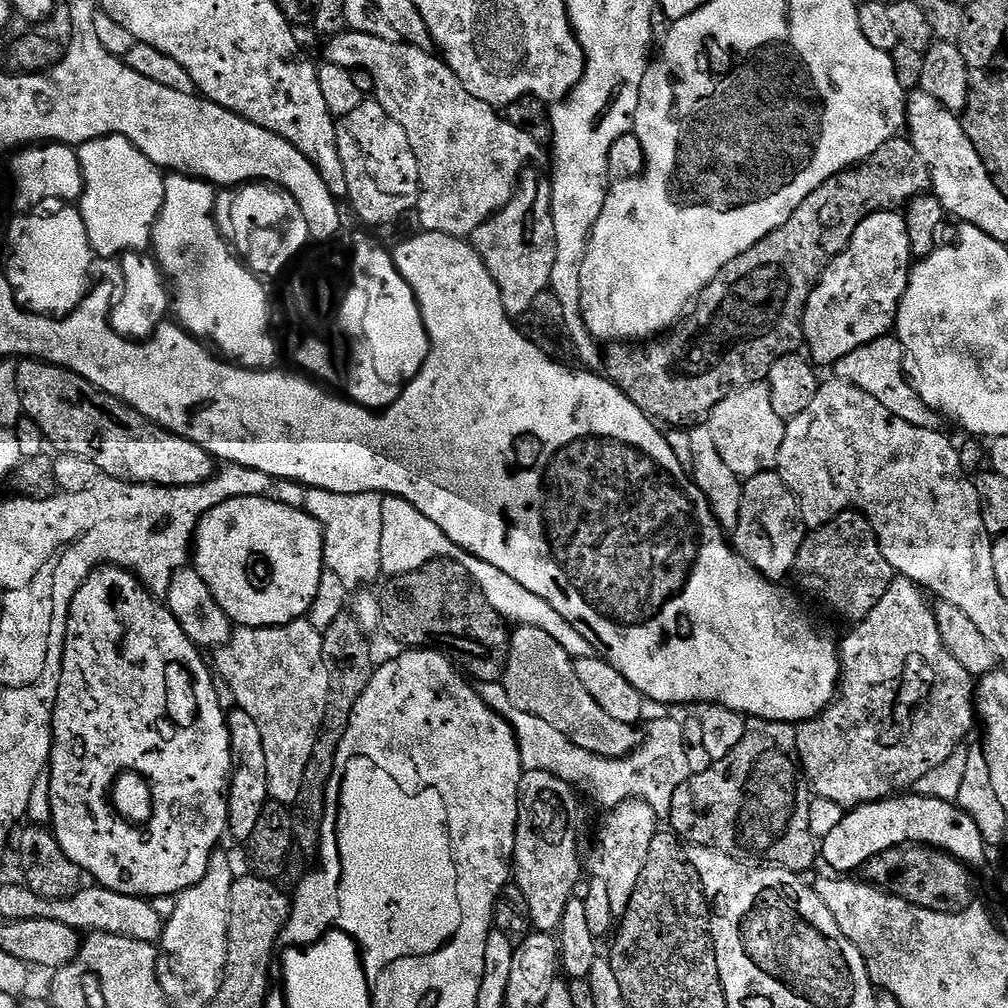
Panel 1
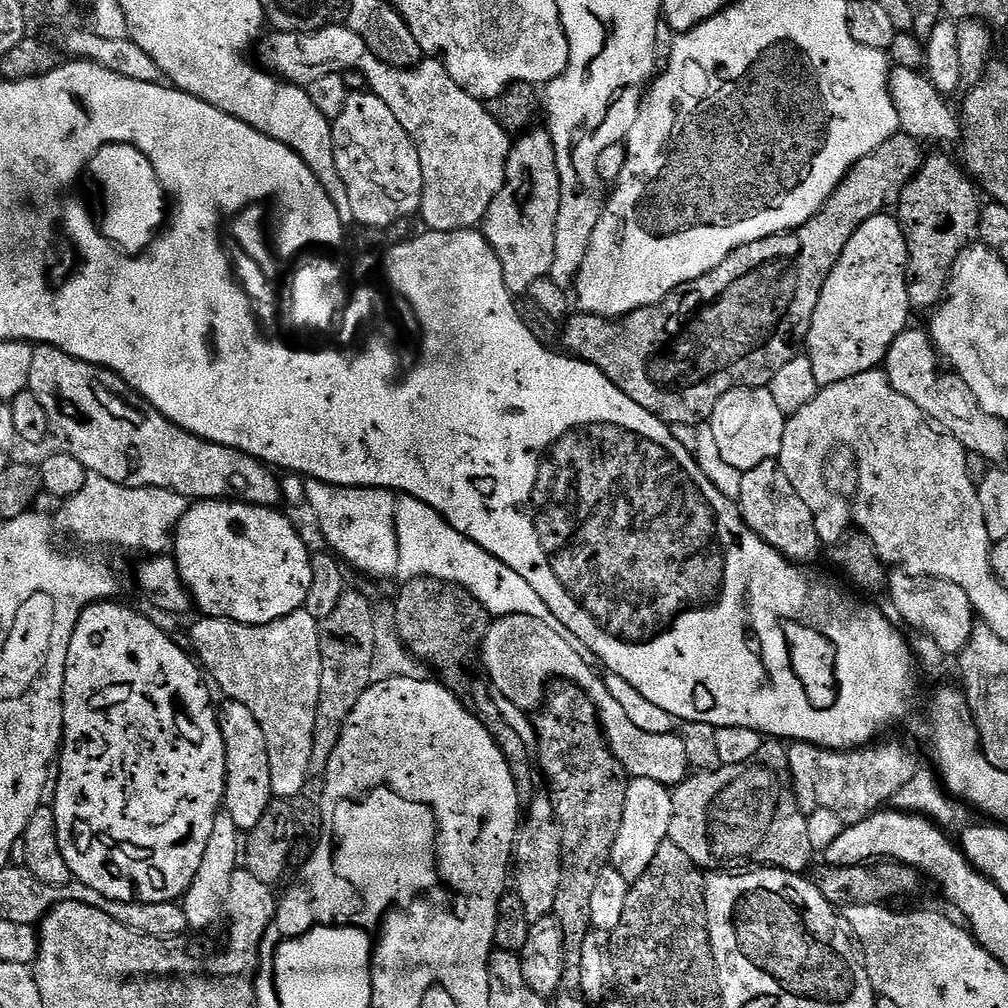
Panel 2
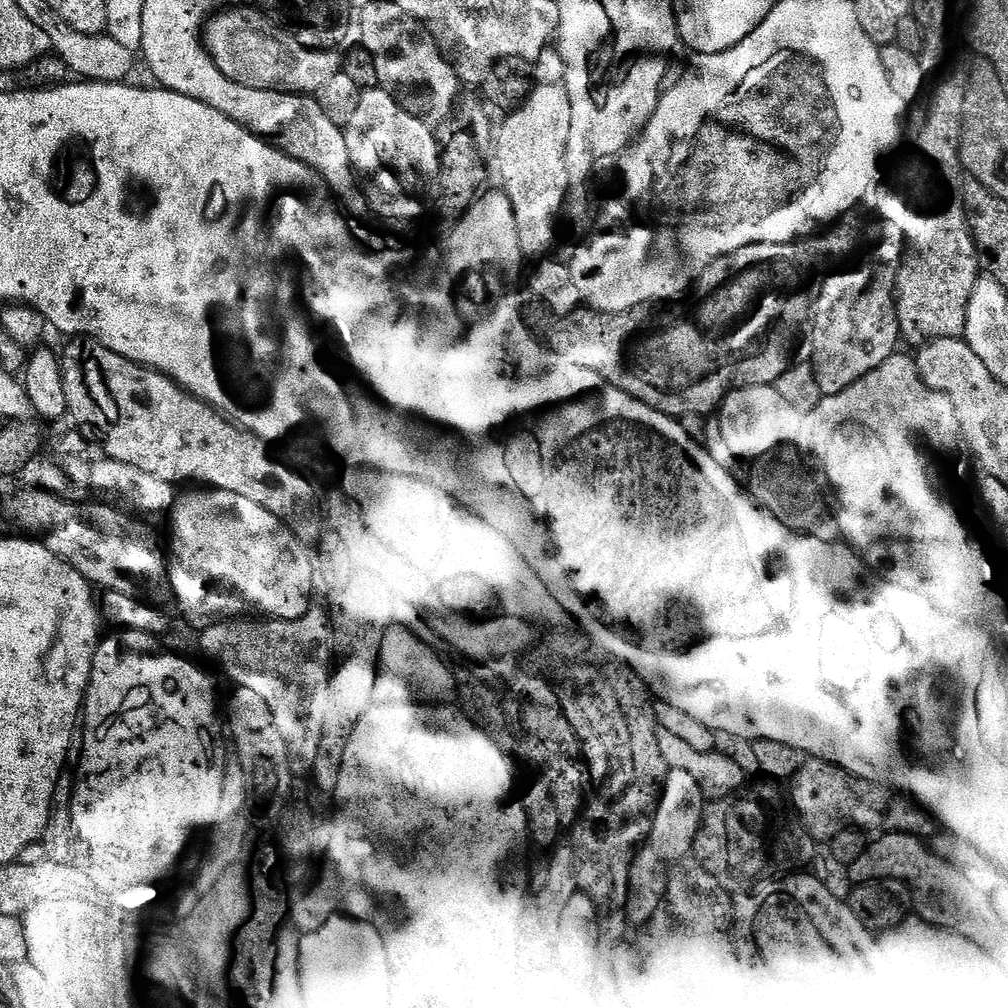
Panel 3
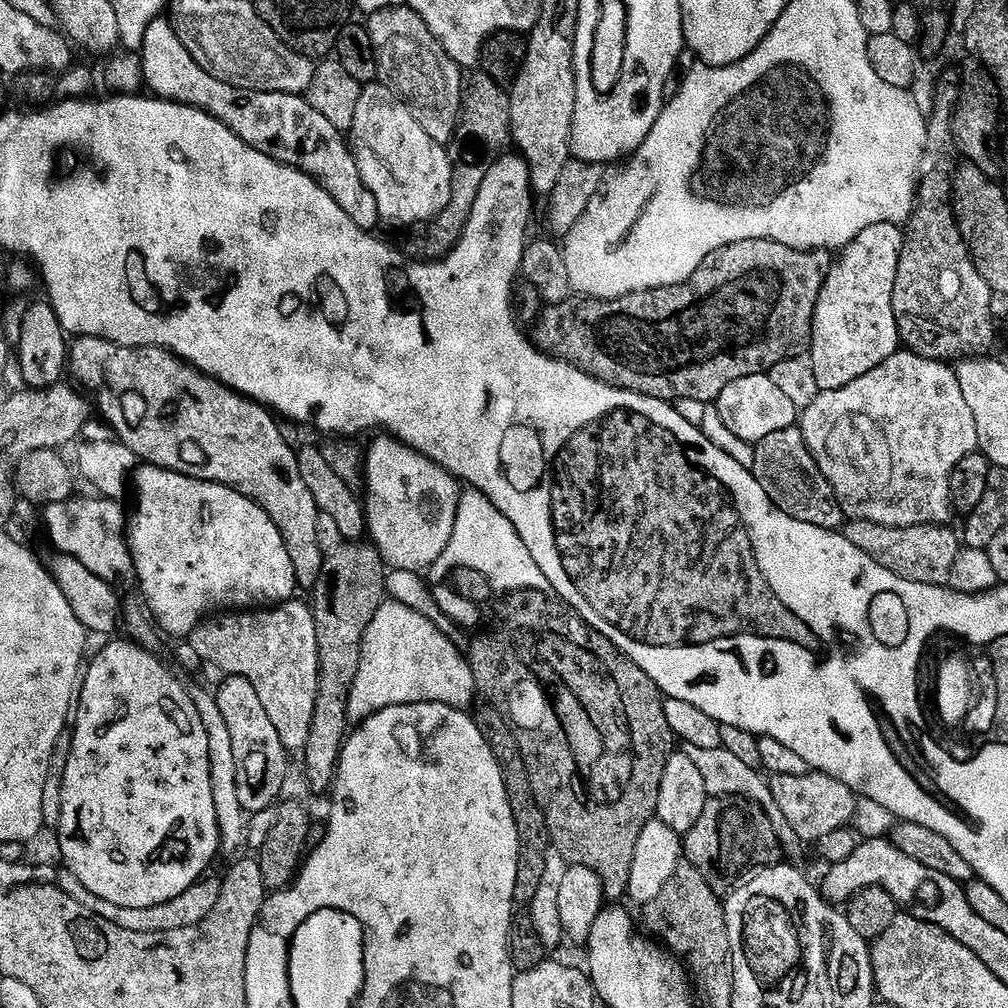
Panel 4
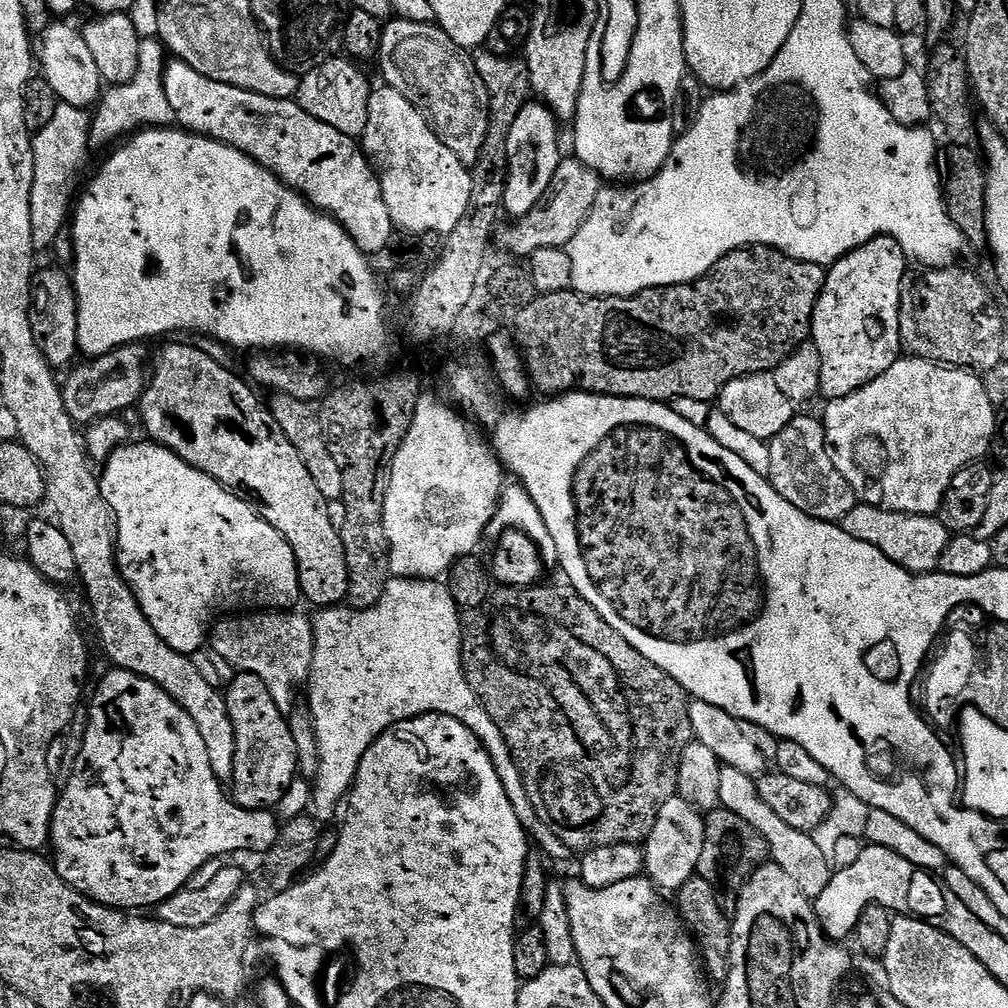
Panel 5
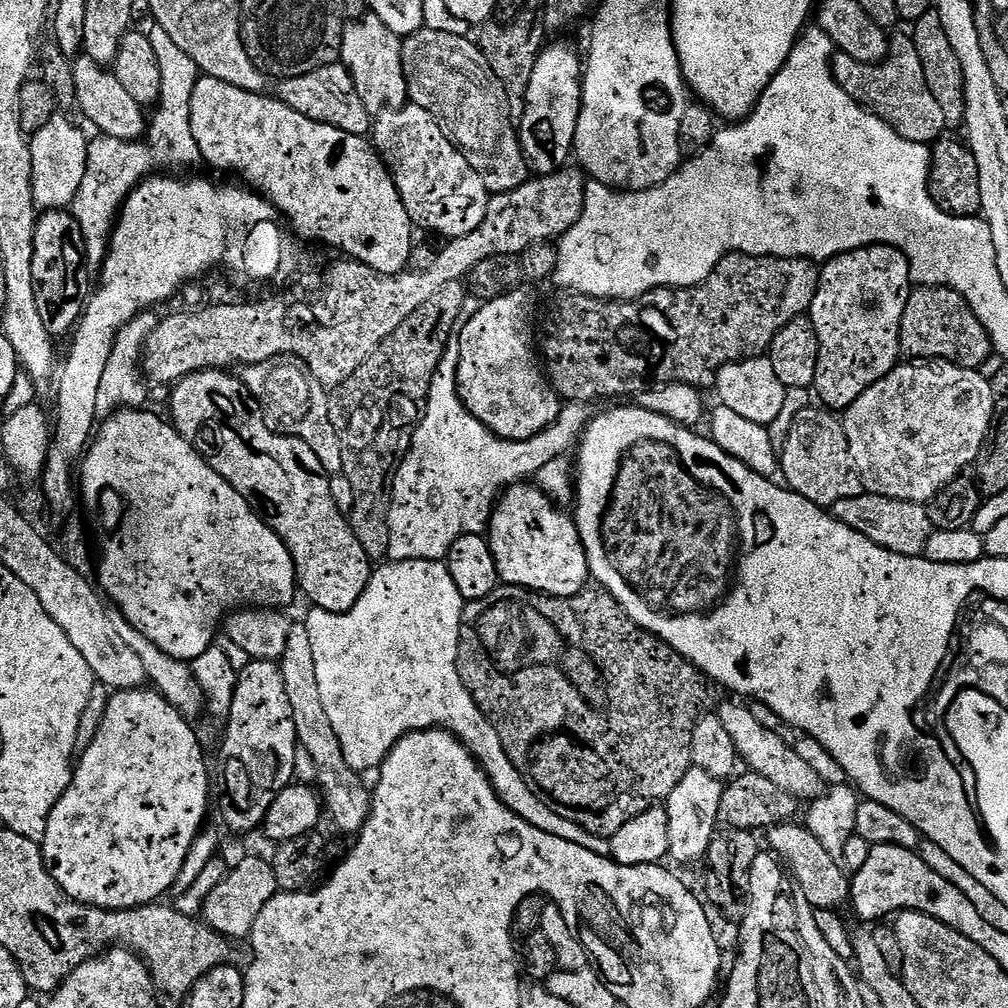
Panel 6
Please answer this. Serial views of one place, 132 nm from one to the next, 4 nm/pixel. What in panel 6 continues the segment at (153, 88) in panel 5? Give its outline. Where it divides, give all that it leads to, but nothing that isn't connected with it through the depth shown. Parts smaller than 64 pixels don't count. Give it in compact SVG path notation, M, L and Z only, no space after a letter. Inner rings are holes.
M153 27L151 31L147 33L152 43L152 49L154 50L154 58L158 62L158 70L160 71L160 98L158 103L155 105L154 111L151 113L150 119L146 124L146 135L139 140L119 140L118 138L110 138L103 134L97 135L95 139L88 145L88 153L86 154L86 175L82 177L82 186L78 186L78 194L74 198L74 202L70 206L72 217L78 222L78 226L82 230L82 238L84 239L84 258L87 267L93 270L99 270L104 266L104 260L108 257L108 246L112 239L112 229L116 227L116 218L120 215L120 209L123 208L126 198L130 193L134 191L144 180L148 179L149 176L155 176L157 174L167 173L169 170L176 170L172 168L192 168L195 164L201 163L200 151L198 150L198 142L194 142L194 134L190 130L190 98L194 94L194 86L198 79L198 69L196 64L190 58L190 54L182 54L182 50L178 50L178 46L174 46L174 42L170 42L170 36L166 34L166 30L161 28Z

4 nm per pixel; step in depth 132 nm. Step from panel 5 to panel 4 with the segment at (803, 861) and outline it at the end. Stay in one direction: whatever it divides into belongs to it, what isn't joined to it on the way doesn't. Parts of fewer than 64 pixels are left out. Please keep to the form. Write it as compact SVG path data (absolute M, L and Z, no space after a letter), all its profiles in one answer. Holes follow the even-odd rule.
M684 744L682 750L694 766L701 771L702 780L706 785L709 797L739 798L741 801L759 805L759 808L765 812L766 818L770 820L774 833L780 839L783 851L790 854L790 852L796 852L799 848L802 848L798 834L794 834L794 830L790 830L790 822L786 822L782 810L778 810L778 802L774 802L772 785L759 767L753 766L751 768L738 753L731 752L728 746L722 746L718 750L700 750L698 746Z

